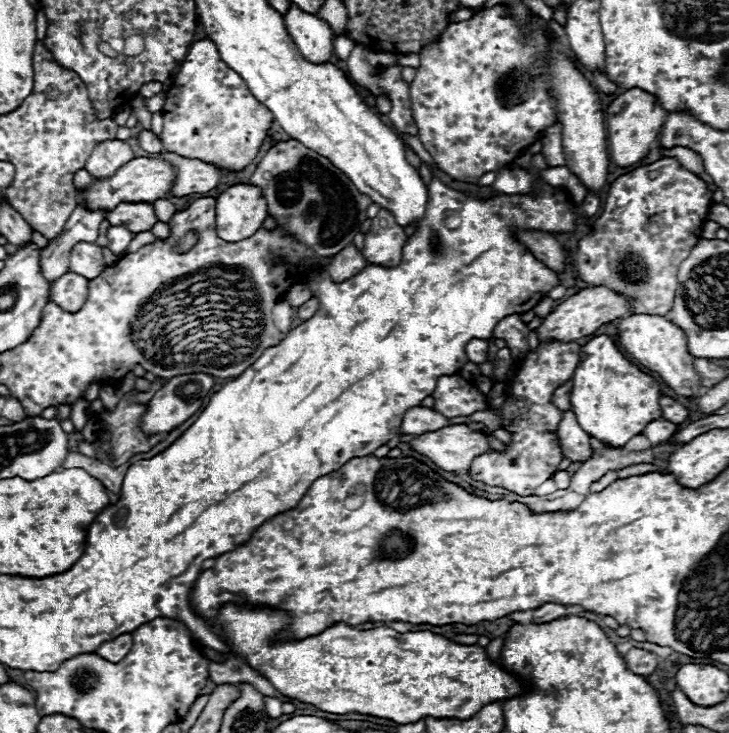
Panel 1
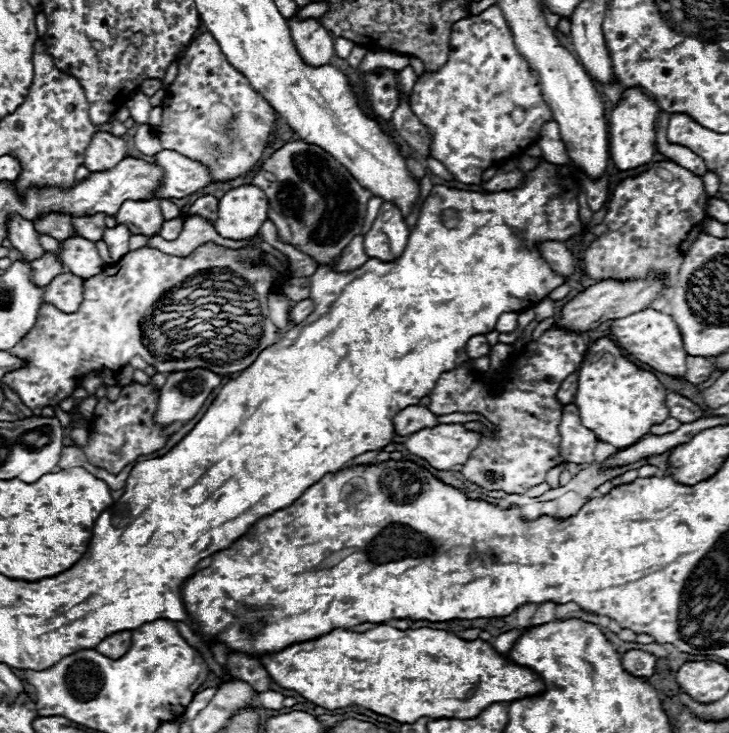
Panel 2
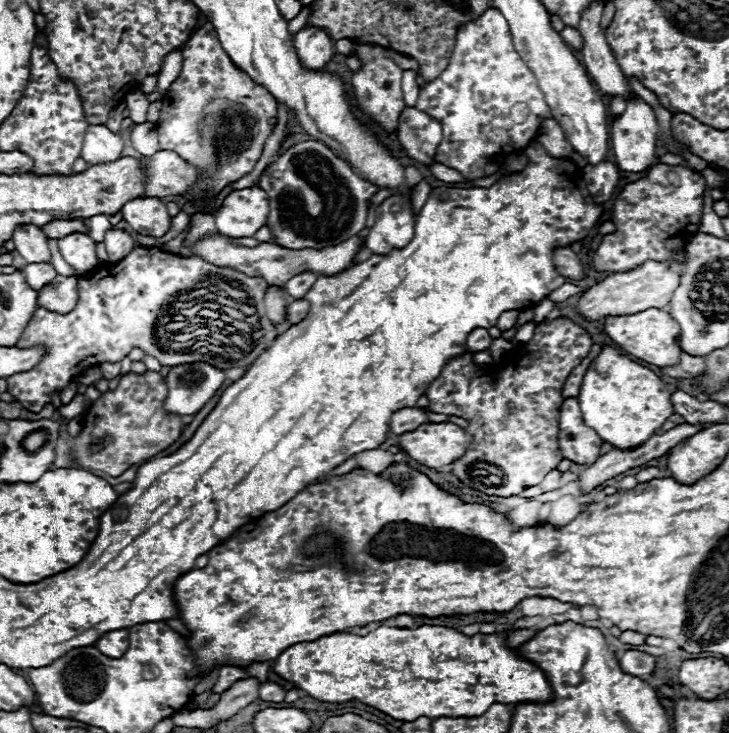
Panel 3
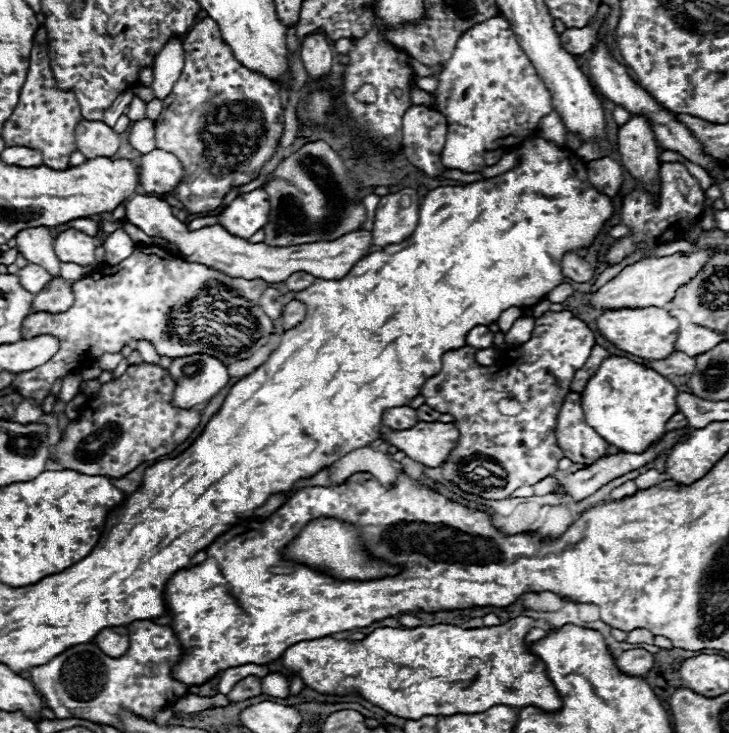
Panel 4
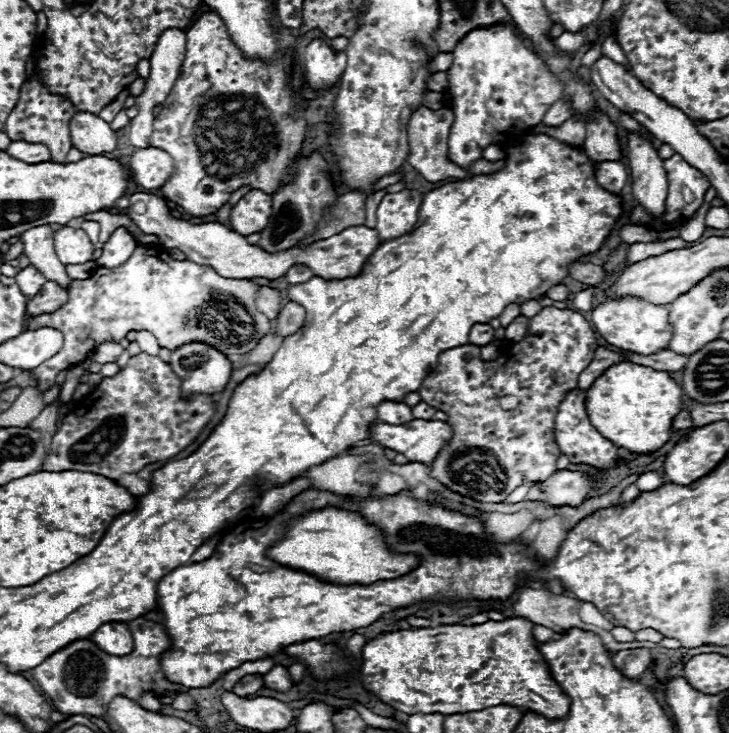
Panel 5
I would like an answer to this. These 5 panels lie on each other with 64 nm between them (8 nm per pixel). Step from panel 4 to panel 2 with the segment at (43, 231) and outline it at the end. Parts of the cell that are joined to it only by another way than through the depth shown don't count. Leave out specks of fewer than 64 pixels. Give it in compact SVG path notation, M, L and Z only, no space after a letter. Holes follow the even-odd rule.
M14 216L8 222L8 240L12 242L12 246L16 250L20 250L24 254L24 258L28 262L42 258L42 254L46 252L40 246L40 234L36 232L34 224L28 220L22 220L20 216Z

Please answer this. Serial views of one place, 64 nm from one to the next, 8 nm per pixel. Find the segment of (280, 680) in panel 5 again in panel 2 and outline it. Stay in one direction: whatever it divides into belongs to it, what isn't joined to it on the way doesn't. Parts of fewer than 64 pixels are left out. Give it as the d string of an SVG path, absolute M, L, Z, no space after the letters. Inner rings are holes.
M266 690L266 692L260 692L254 702L264 706L264 708L270 708L270 710L280 710L282 708L282 700L284 700L284 696L280 692Z

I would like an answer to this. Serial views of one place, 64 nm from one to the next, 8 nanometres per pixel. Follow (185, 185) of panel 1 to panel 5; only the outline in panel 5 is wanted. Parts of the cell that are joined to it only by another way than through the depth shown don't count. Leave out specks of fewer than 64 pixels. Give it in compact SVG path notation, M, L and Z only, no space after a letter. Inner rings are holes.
M146 148L146 150L134 150L128 162L132 170L132 180L146 188L162 188L162 184L172 176L174 162L172 158L158 148Z

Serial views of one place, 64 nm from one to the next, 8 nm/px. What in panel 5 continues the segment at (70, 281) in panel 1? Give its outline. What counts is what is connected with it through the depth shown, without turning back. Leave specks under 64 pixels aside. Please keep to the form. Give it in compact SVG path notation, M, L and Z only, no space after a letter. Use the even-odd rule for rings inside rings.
M46 282L46 286L42 286L42 290L28 300L26 316L34 318L40 314L52 314L58 308L62 308L66 300L68 300L68 292L64 288L60 288L56 282Z

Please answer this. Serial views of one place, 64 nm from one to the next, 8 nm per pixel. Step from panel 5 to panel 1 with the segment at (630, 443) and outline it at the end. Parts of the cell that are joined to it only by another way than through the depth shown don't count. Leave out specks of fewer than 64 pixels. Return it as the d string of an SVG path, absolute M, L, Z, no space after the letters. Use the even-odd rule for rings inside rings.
M606 334L590 338L580 352L580 364L572 376L572 410L578 418L578 424L582 430L586 430L590 436L602 440L608 446L620 448L630 438L642 434L642 430L662 418L660 408L660 384L656 378L644 374L628 362L614 340Z

